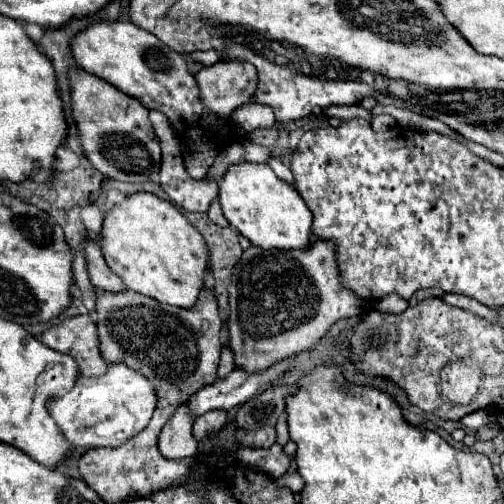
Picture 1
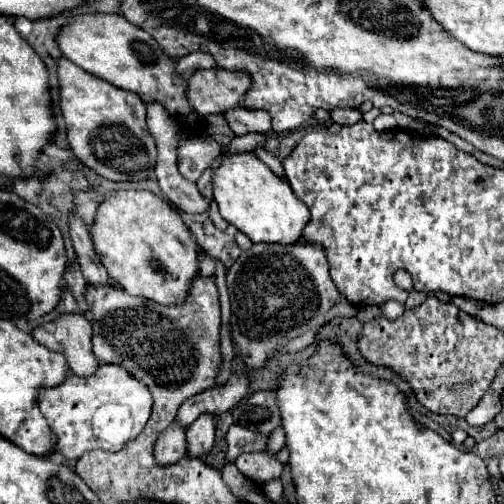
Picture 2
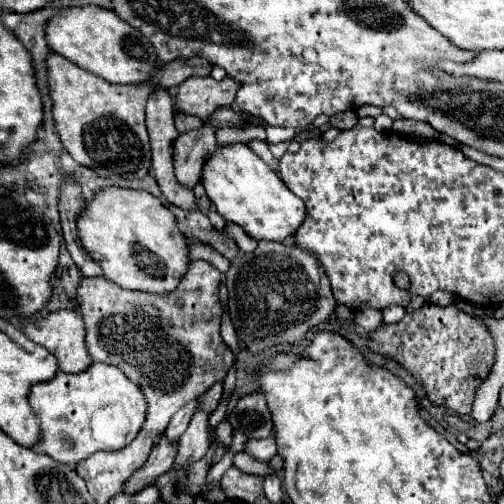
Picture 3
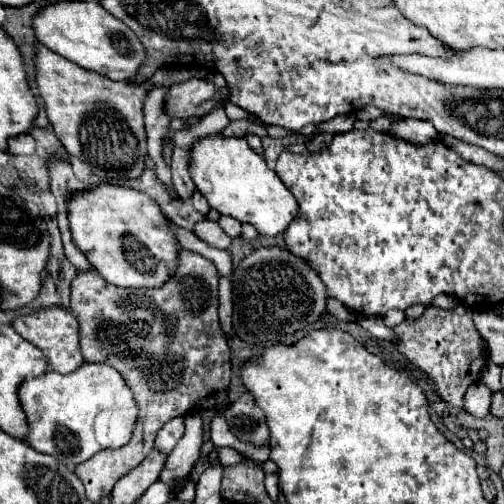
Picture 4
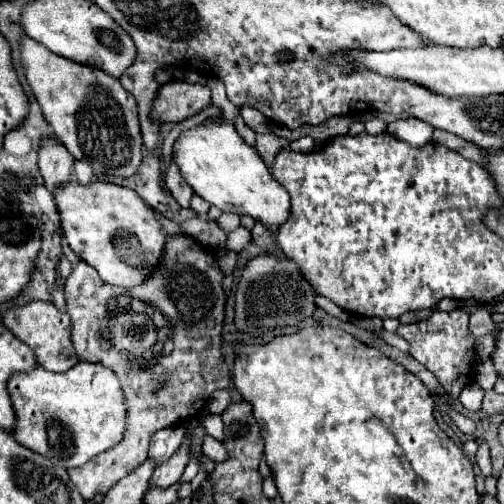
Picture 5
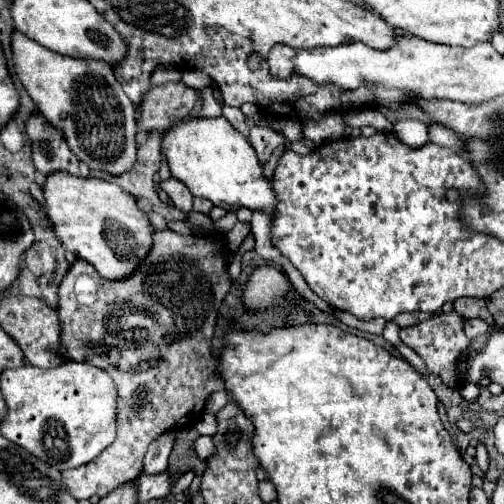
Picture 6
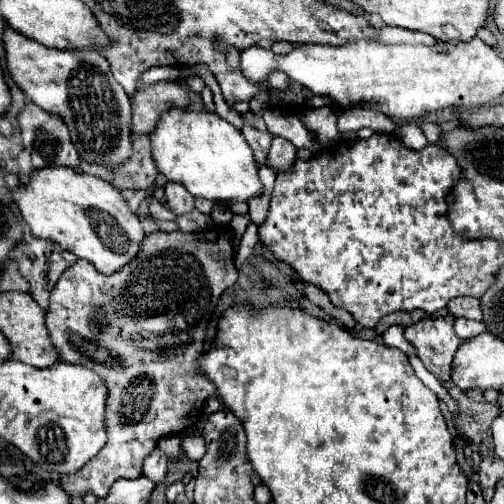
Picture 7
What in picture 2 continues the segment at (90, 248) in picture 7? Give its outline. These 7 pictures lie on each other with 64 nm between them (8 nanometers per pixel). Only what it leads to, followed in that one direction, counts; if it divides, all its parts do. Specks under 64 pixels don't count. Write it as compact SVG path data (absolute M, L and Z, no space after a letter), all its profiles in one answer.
M118 190L106 196L96 210L96 218L88 228L94 252L102 266L108 270L110 278L128 294L142 296L154 300L158 304L176 304L182 302L188 290L190 280L198 272L198 244L188 234L186 224L182 222L178 210L168 204L164 198L148 192L148 190Z

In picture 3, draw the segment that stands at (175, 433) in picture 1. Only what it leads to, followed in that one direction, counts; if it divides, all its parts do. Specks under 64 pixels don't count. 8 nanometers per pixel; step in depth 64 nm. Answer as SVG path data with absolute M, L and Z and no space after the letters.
M160 438L154 444L148 460L144 462L144 468L140 468L140 472L136 472L136 476L132 476L132 480L126 480L124 492L132 496L132 494L140 492L142 488L146 488L148 484L152 484L154 480L158 480L160 474L168 472L168 468L174 462L174 456L176 456L176 444Z

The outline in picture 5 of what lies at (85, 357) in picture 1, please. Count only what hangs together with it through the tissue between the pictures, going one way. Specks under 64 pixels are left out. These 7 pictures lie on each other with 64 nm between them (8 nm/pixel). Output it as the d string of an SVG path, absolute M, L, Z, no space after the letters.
M34 300L22 306L12 306L2 312L2 324L26 346L30 346L32 352L36 352L36 360L42 368L52 372L64 372L78 362L74 348L70 344L70 318L66 312L56 310L52 302Z

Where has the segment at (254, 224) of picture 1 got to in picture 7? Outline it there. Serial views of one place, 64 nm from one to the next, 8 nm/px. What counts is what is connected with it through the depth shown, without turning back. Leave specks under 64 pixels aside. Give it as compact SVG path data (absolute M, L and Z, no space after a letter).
M172 108L162 112L156 128L150 132L150 150L158 174L168 182L182 184L194 198L208 198L214 202L246 202L262 194L258 180L258 164L240 130L228 120L206 110Z

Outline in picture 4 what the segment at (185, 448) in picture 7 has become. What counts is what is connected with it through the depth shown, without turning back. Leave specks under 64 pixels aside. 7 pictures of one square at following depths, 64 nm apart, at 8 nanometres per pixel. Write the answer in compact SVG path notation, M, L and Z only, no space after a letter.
M216 448L216 452L218 452L218 460L220 460L220 464L224 464L224 466L238 464L240 458L242 458L234 448Z

